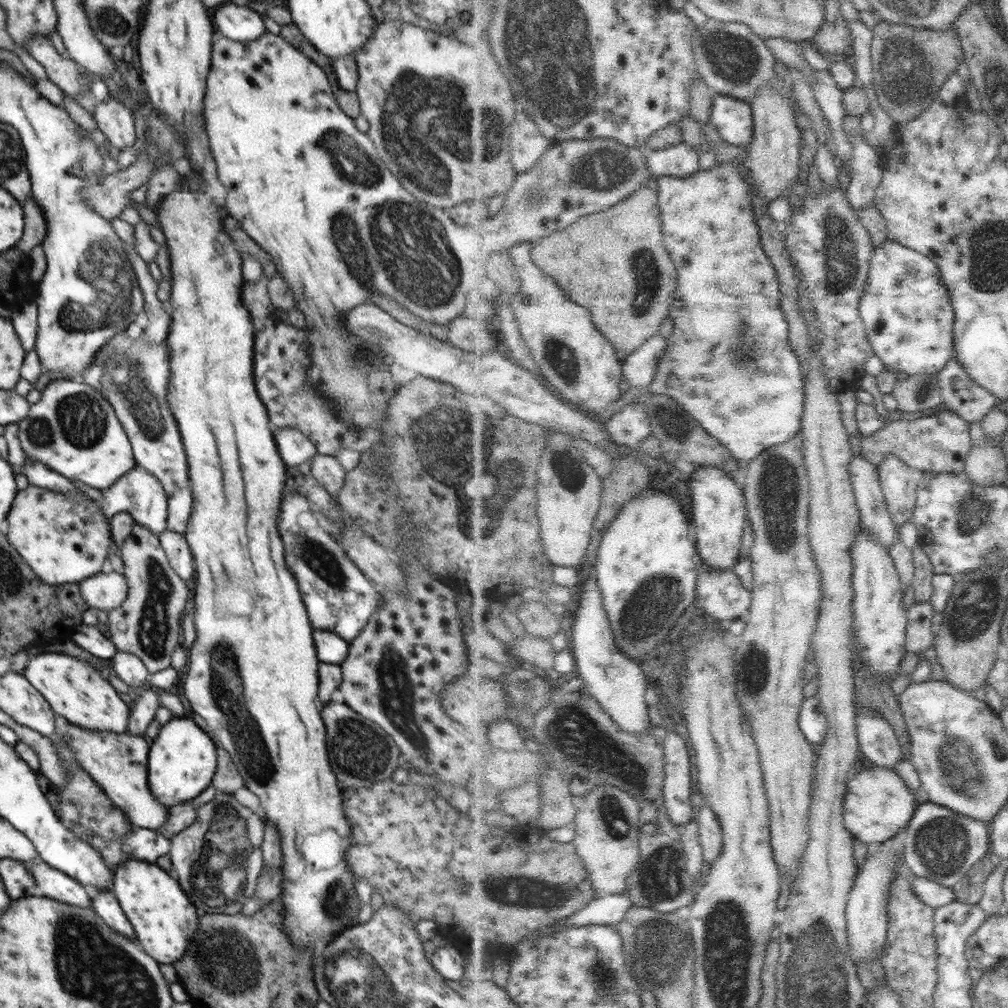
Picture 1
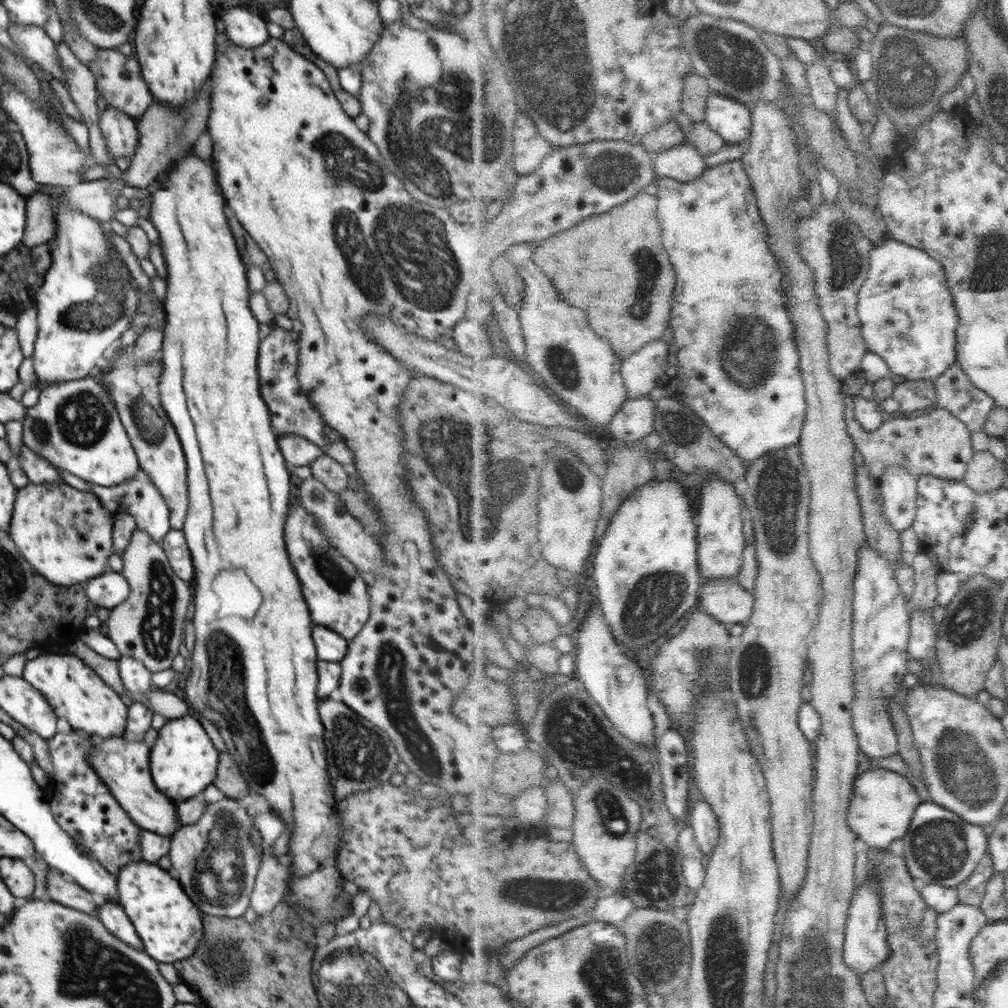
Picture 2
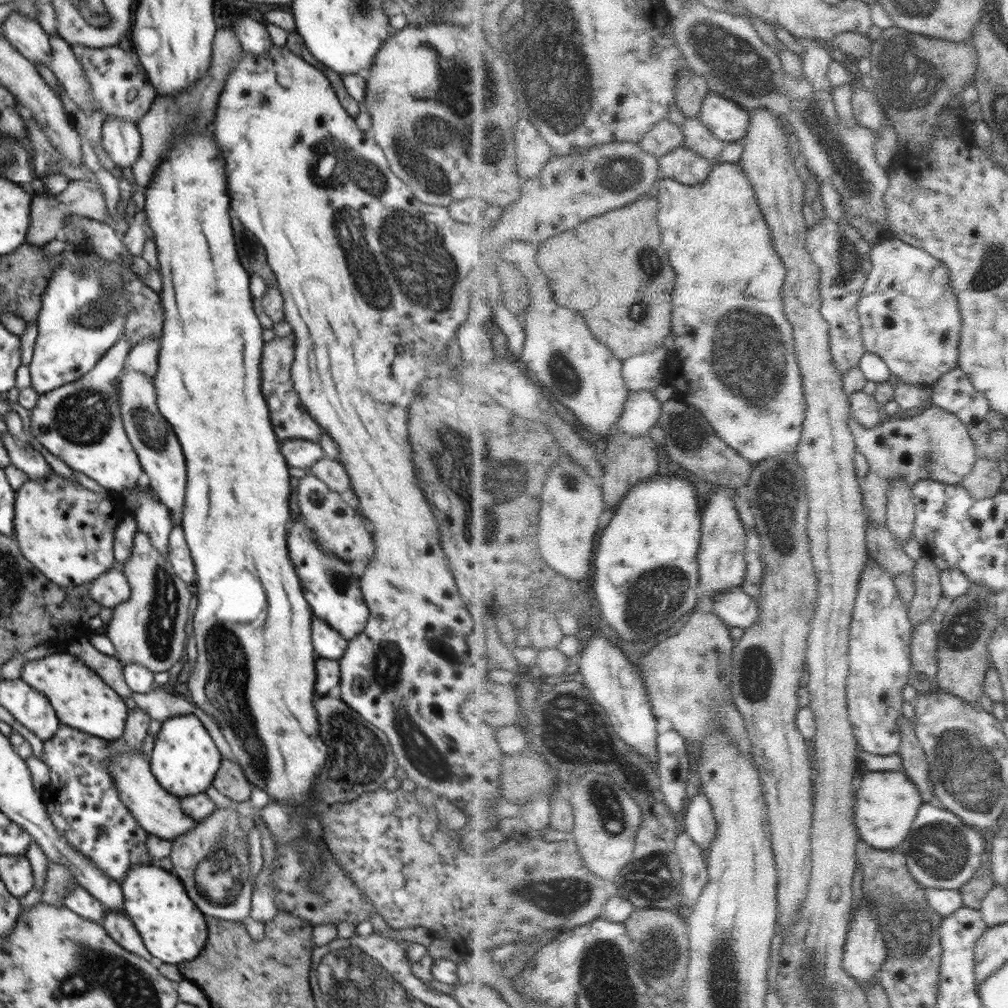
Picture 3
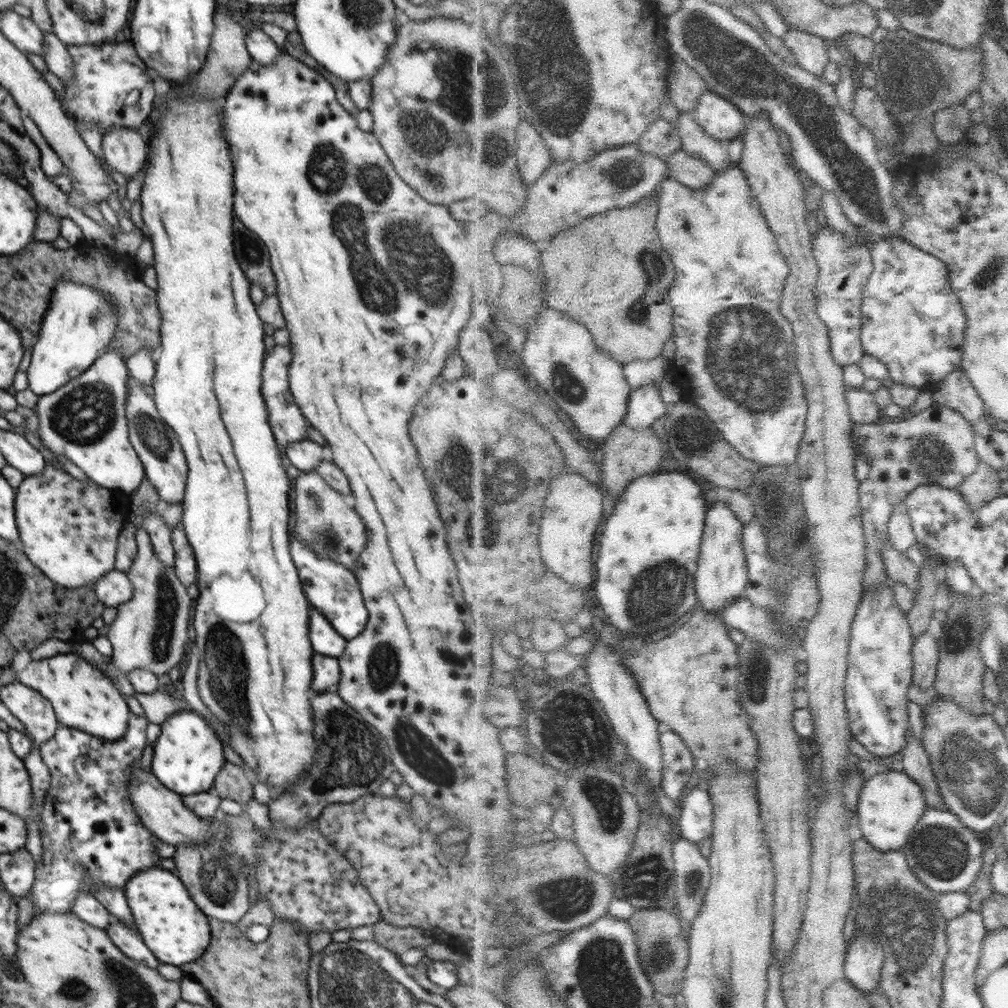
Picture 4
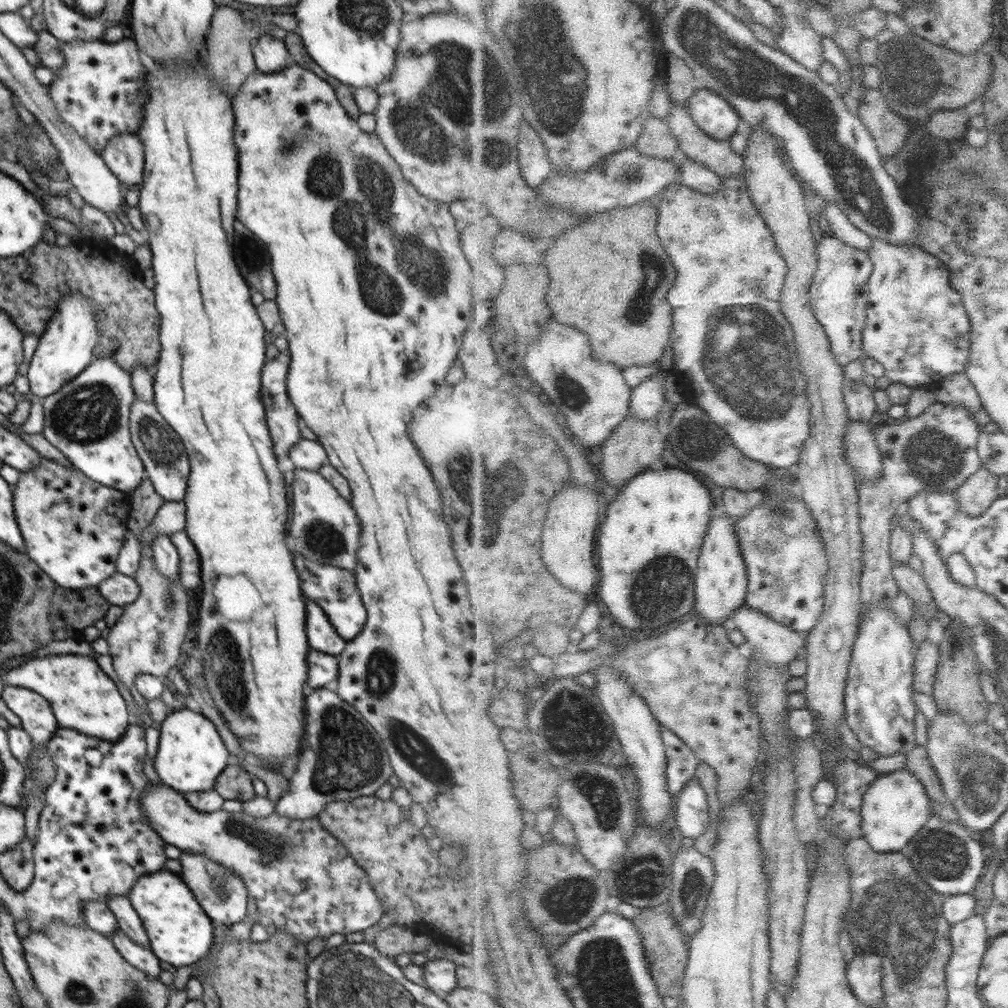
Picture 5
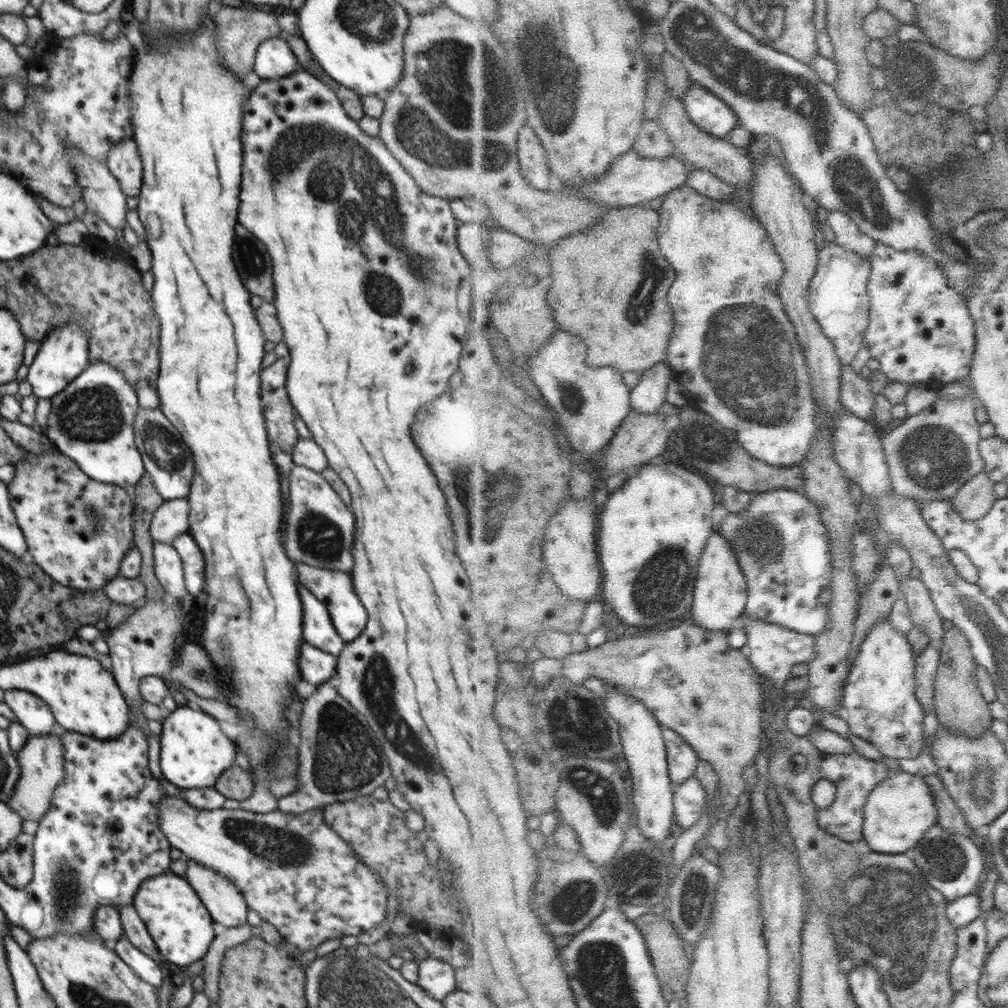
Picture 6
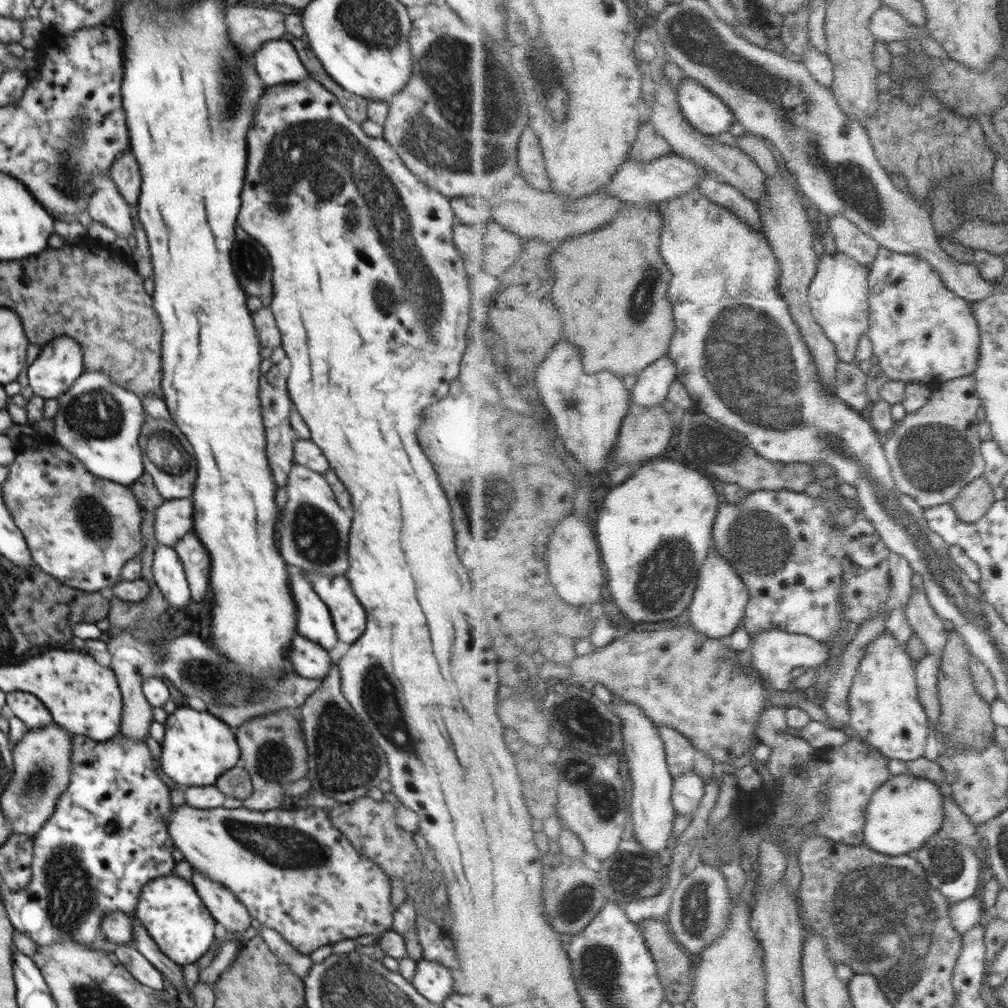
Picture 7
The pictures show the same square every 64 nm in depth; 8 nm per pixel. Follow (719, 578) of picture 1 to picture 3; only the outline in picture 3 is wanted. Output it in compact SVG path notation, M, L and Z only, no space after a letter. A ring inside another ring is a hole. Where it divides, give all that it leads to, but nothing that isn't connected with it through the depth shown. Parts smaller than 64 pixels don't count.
M744 586L728 589L712 601L714 612L728 625L748 630L762 619L761 603Z

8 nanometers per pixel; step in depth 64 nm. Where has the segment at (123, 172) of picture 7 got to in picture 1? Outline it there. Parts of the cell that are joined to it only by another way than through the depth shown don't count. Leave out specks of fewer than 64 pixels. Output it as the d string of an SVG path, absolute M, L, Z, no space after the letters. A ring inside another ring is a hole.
M108 96L102 102L96 101L94 116L97 126L112 145L119 150L133 146L136 132L130 108Z

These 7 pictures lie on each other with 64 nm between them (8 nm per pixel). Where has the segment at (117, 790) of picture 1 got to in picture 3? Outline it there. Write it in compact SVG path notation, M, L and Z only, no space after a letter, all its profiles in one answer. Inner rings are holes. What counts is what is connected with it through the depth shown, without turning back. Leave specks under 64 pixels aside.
M130 749L120 755L114 755L114 759L106 765L107 774L112 776L120 800L126 804L126 808L136 818L136 822L149 834L156 835L164 840L176 839L178 835L192 831L198 822L192 820L192 816L186 816L182 812L181 799L158 784L158 780L152 774L150 761L144 755L142 749Z

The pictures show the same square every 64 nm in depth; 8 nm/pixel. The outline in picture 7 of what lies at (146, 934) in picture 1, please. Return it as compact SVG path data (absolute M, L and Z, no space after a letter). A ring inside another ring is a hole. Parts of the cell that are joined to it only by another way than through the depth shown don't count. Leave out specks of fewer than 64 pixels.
M176 874L156 878L146 884L134 912L159 950L182 967L202 958L216 939L217 922L198 898L194 886Z

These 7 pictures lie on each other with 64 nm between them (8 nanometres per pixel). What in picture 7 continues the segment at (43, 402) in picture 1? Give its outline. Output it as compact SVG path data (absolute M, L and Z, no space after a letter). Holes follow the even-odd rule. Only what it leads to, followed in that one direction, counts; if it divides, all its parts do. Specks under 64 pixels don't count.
M104 371L83 372L72 387L58 399L58 412L51 419L54 424L53 441L70 452L90 474L98 478L131 486L145 472L143 453L138 439L143 428L145 416L148 416L141 404L141 398L115 384Z

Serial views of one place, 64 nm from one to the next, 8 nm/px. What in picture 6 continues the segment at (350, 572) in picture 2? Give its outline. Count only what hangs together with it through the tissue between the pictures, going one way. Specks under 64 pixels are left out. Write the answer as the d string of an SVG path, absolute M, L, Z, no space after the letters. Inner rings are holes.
M300 561L294 563L297 580L302 582L328 608L332 624L340 638L346 643L350 643L358 638L367 625L367 610L360 598L358 598L358 595L356 595L356 591L354 591L350 572L314 567Z

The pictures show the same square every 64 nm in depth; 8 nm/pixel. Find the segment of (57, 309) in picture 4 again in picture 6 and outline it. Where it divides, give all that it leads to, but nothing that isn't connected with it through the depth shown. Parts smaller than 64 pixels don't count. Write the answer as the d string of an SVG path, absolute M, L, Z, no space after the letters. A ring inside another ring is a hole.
M72 313L68 321L54 331L48 333L42 342L38 352L29 366L26 380L31 385L32 393L38 399L52 399L72 383L80 373L89 365L88 359L88 331L84 317L80 313Z

